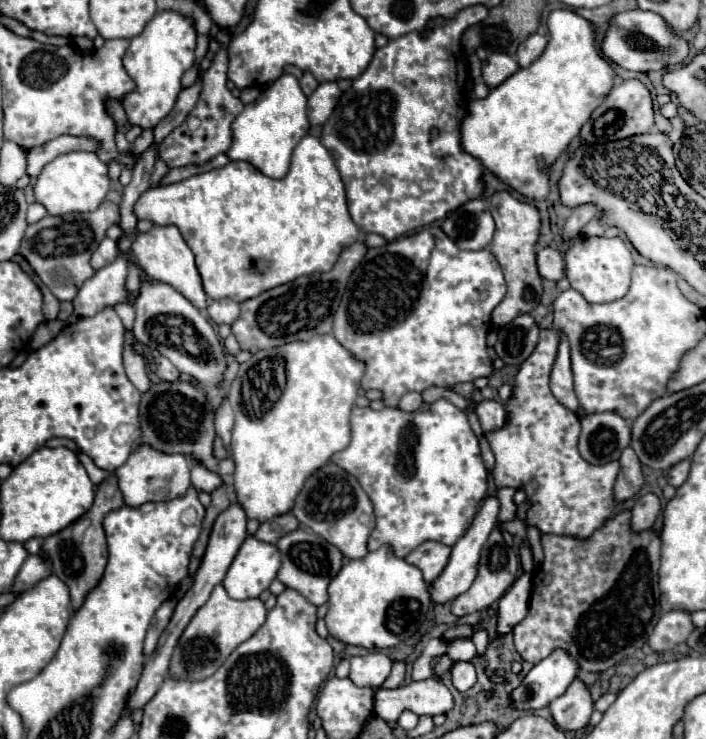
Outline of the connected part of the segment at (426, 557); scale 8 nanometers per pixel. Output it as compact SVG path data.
M429 540L429 542L419 544L413 552L409 552L405 556L405 560L409 564L417 566L423 572L423 580L427 584L431 584L441 574L441 570L445 568L445 564L449 560L449 552L451 552L449 546Z

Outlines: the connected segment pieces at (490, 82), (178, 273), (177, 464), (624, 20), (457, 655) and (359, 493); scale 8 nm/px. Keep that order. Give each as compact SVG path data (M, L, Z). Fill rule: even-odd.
M493 54L487 58L487 62L483 62L483 80L489 88L495 88L517 70L519 64L509 54Z
M153 226L149 232L137 234L137 240L133 242L131 250L133 250L135 260L147 272L149 278L171 284L187 300L191 300L191 304L197 306L199 310L207 308L207 294L203 290L201 276L199 276L199 270L195 266L195 256L175 226Z
M139 446L131 452L127 462L121 468L117 468L115 474L119 478L119 488L123 492L125 504L131 508L139 508L147 502L165 502L185 496L191 486L189 472L191 464L185 456L165 456L163 452L157 452L149 446Z
M627 10L611 18L609 28L601 40L601 52L607 60L625 70L649 72L649 70L663 70L675 64L683 64L687 60L689 48L681 36L669 32L669 26L655 12Z
M455 638L451 640L449 644L449 650L447 650L447 656L455 662L459 660L471 660L475 656L475 646L467 646L467 638Z
M335 464L319 468L303 486L291 514L301 526L329 540L345 558L363 558L367 554L367 538L375 528L375 514L369 496L363 492L355 476Z

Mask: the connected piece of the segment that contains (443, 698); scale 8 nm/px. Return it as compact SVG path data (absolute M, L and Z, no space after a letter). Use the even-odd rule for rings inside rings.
M439 678L411 682L395 690L379 688L375 692L375 714L387 722L397 720L405 708L419 716L447 714L453 708L453 696Z

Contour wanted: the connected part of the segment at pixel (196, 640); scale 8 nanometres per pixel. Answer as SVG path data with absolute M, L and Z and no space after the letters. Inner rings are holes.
M219 584L213 588L211 598L205 606L197 610L185 632L181 634L171 664L169 664L169 678L173 680L187 680L187 682L201 682L217 672L217 668L225 662L225 658L237 648L237 644L245 642L263 622L267 616L267 608L259 598L253 600L233 600L227 596L225 588Z

